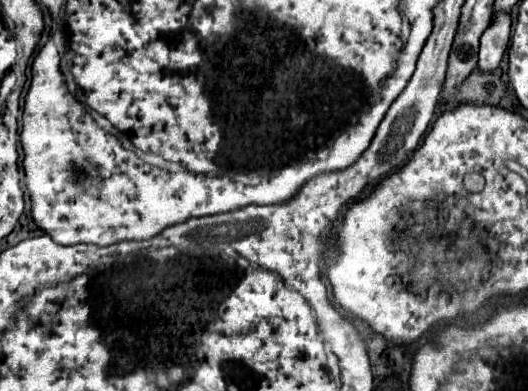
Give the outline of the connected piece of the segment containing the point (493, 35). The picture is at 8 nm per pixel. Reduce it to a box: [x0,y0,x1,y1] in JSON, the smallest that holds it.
[478,16,510,72]

